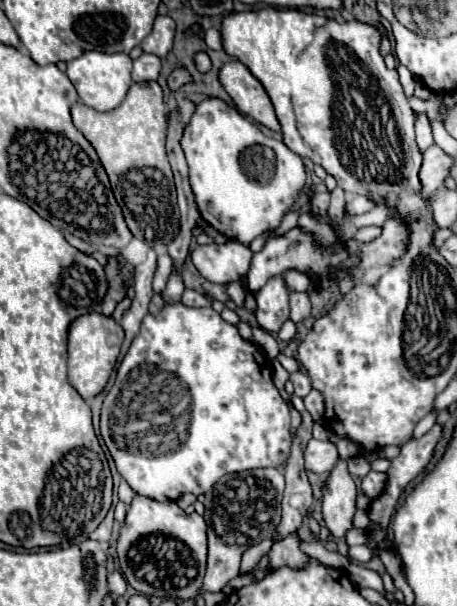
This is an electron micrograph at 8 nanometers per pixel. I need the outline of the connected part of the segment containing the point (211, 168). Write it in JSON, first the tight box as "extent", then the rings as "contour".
{"extent":[181,97,307,243],"contour":[[[209,97],[197,105],[191,123],[183,131],[181,147],[185,151],[189,165],[189,183],[201,217],[225,237],[237,239],[241,243],[245,243],[245,239],[259,237],[261,233],[265,233],[265,229],[277,227],[283,215],[291,209],[297,193],[305,187],[307,175],[301,157],[287,149],[283,141],[261,133],[257,123],[241,115],[237,109],[229,107],[219,97]]]}

